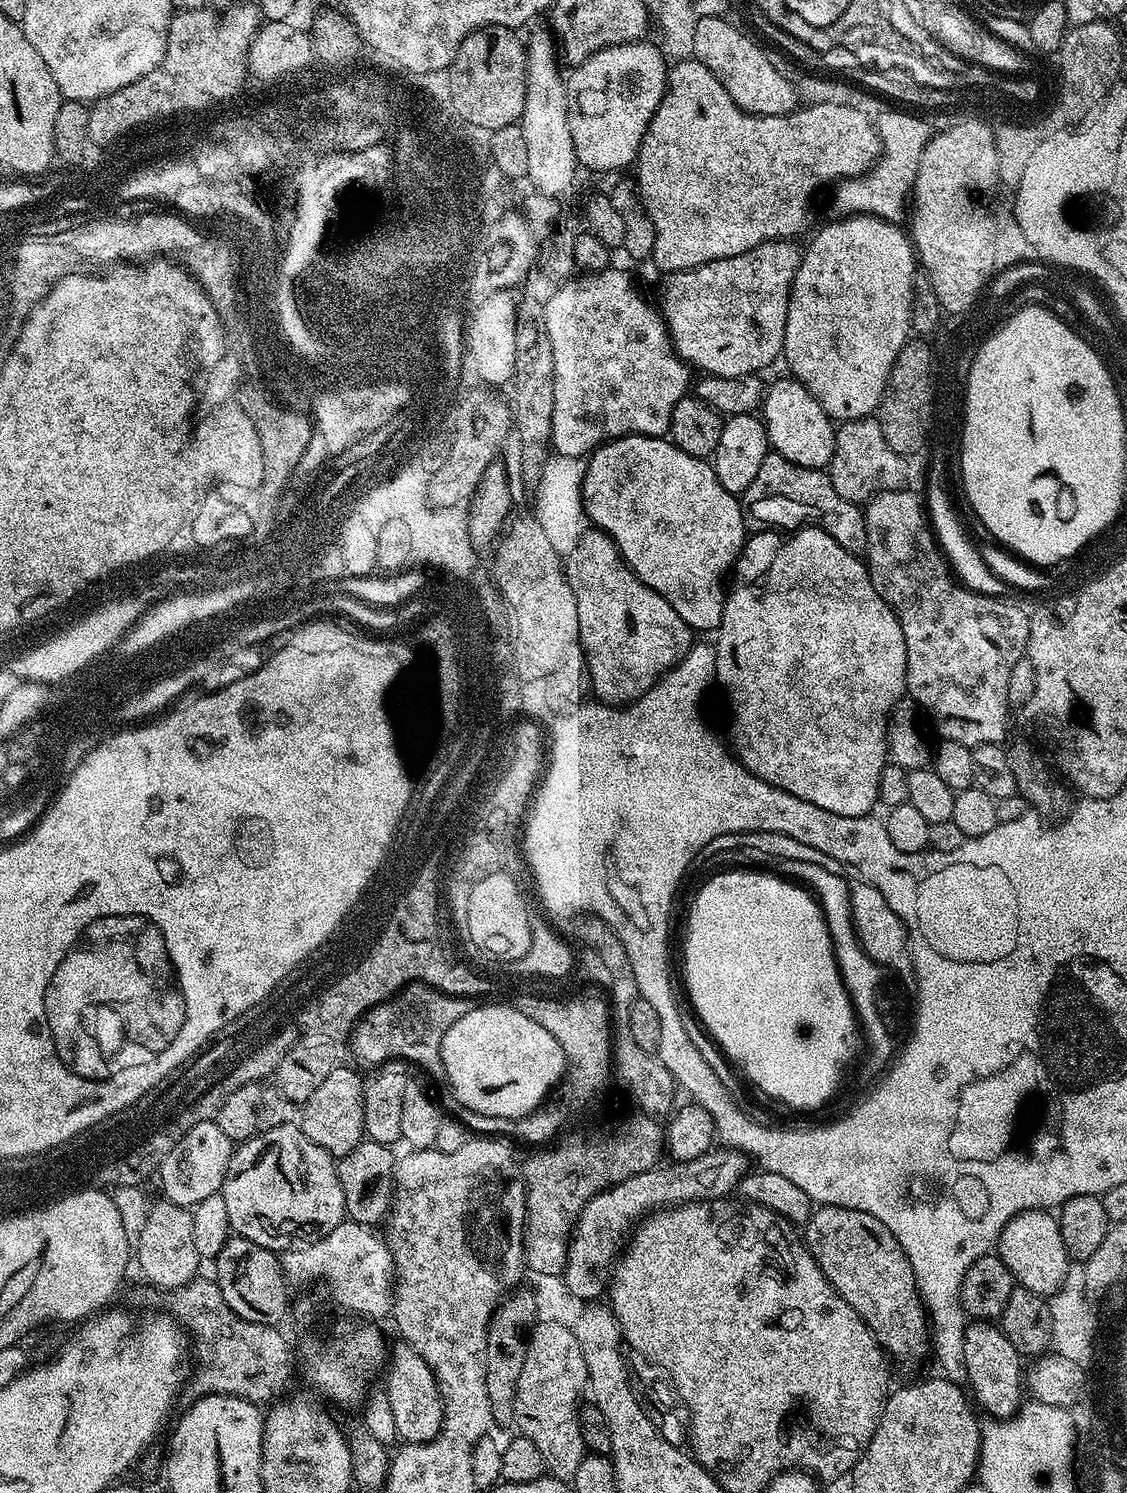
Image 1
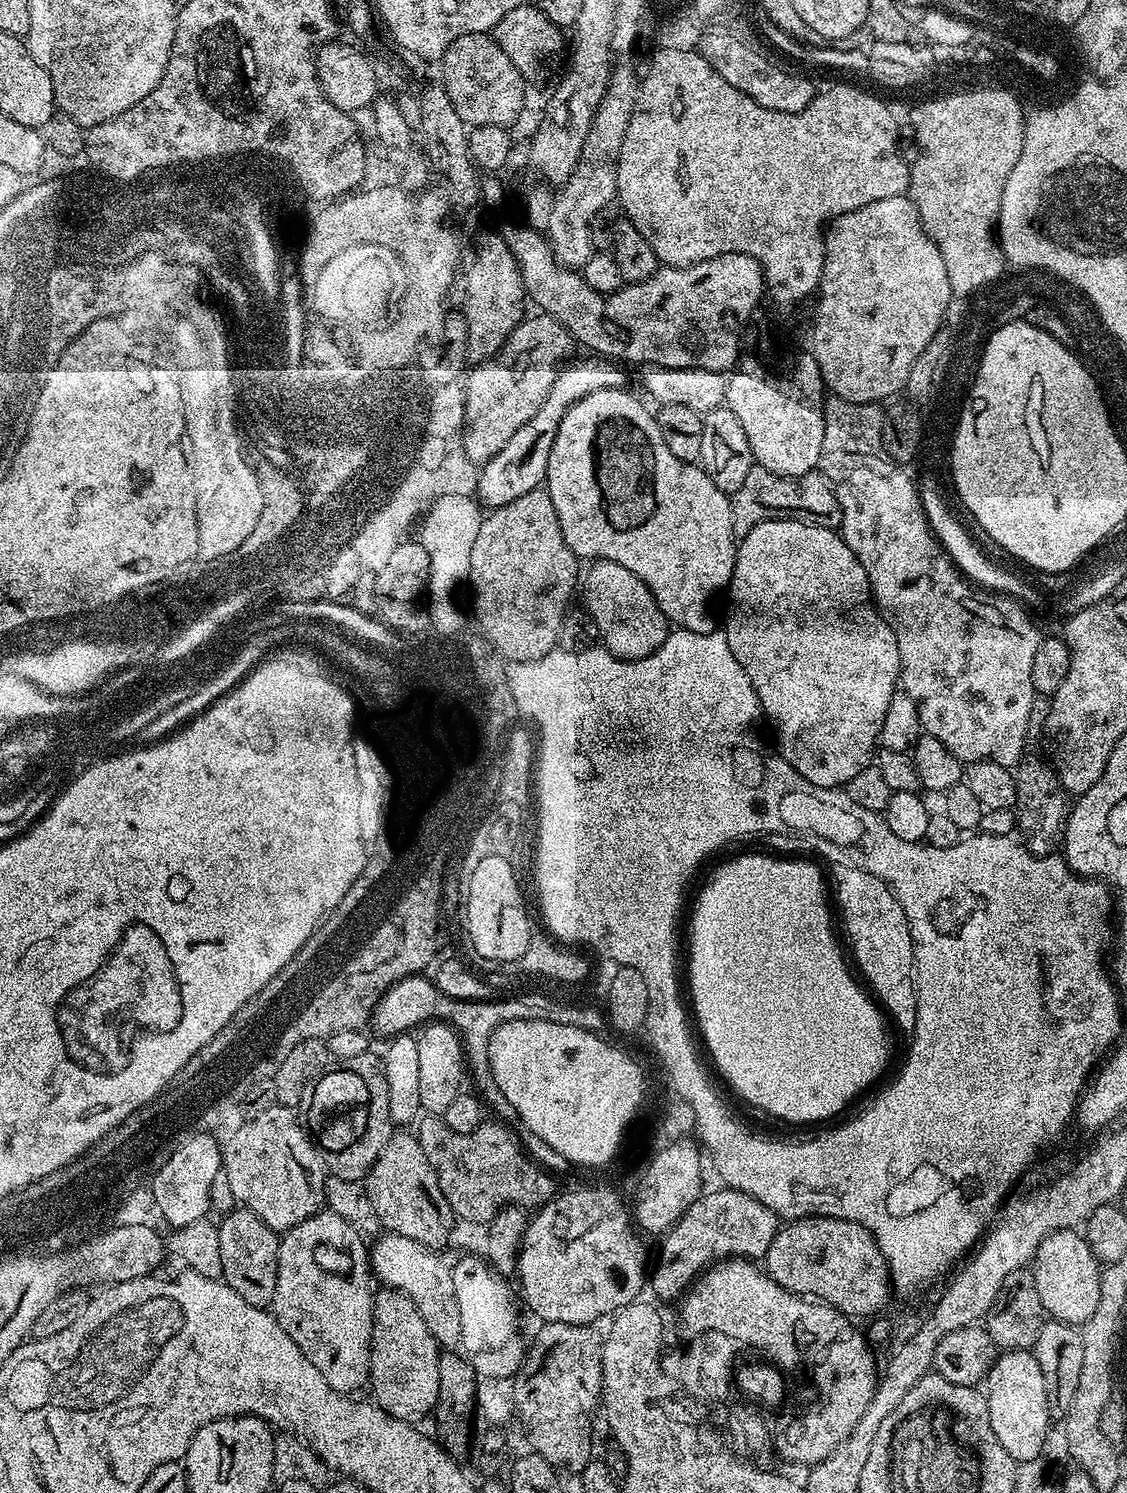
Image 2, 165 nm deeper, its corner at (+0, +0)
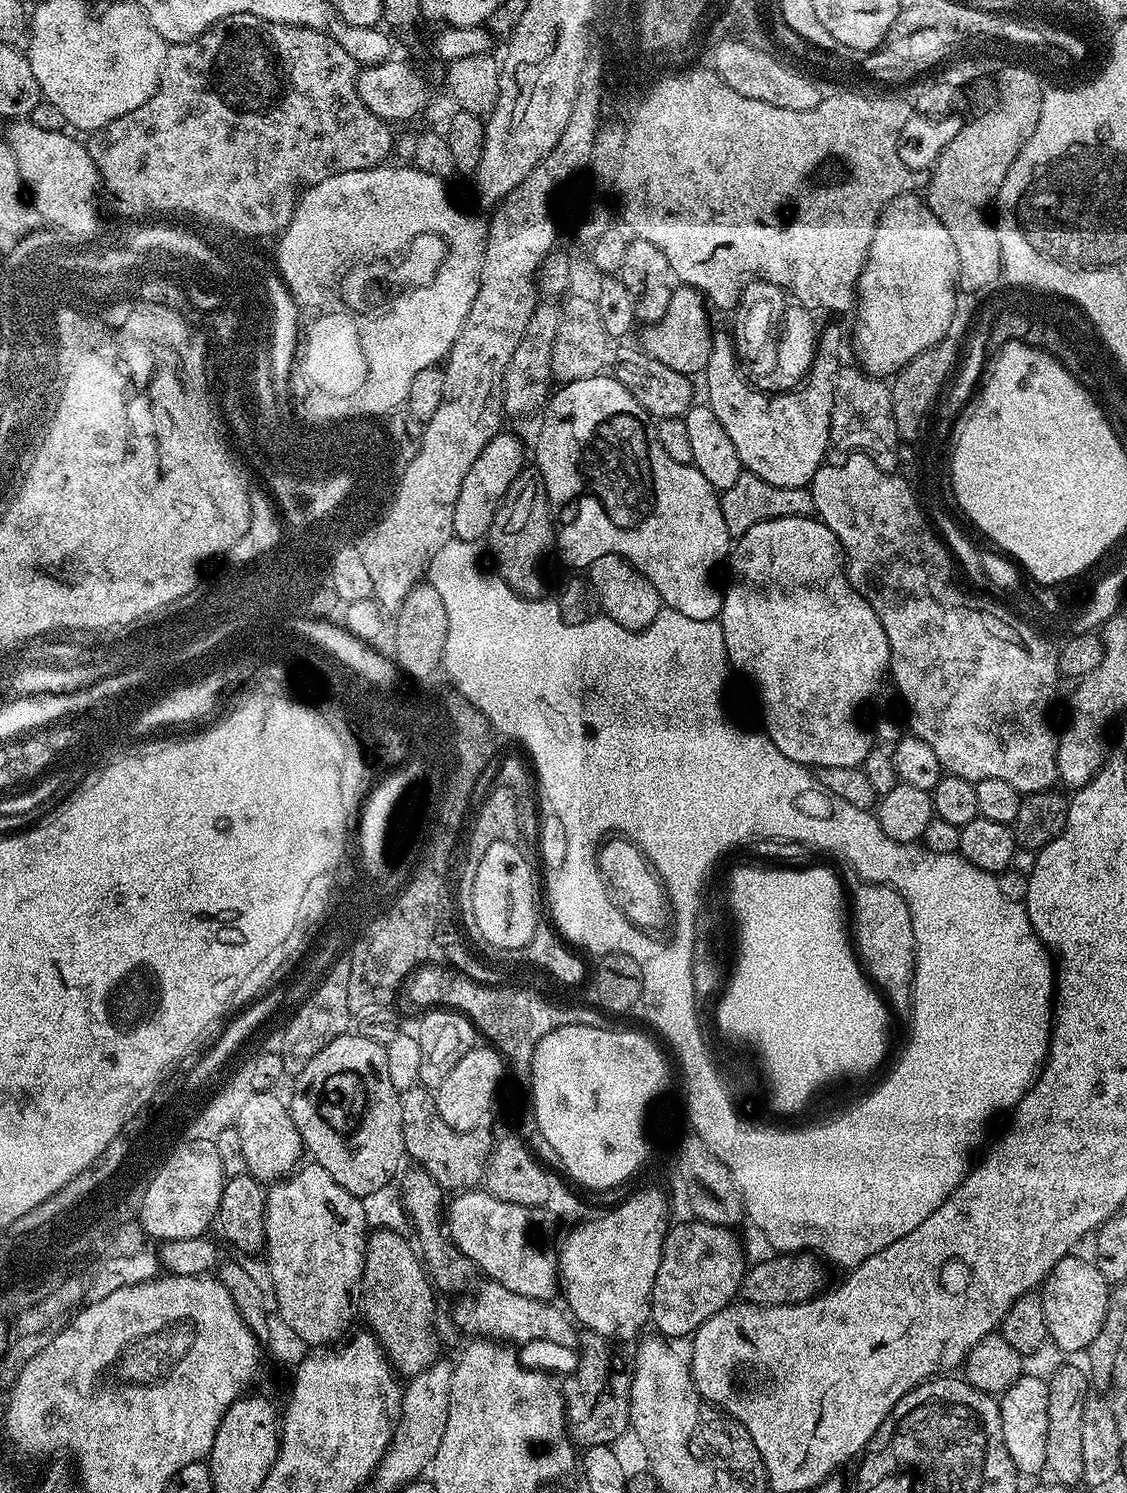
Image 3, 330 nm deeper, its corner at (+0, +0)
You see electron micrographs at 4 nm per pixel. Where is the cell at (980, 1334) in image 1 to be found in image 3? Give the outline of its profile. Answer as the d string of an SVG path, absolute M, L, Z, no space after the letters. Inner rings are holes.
M1021 1374L1009 1388L999 1397L1002 1414L1002 1434L1006 1438L1006 1448L1010 1450L1010 1458L1014 1458L1016 1471L1025 1477L1035 1472L1044 1472L1048 1466L1046 1446L1048 1427L1050 1426L1050 1384L1040 1376Z

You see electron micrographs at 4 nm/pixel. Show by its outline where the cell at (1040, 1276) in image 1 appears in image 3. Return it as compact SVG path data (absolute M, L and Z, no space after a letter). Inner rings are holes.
M1070 1254L1054 1266L1048 1279L1042 1285L1046 1306L1046 1322L1051 1343L1064 1352L1083 1353L1098 1338L1108 1313L1110 1281L1091 1260L1083 1260L1077 1254Z

